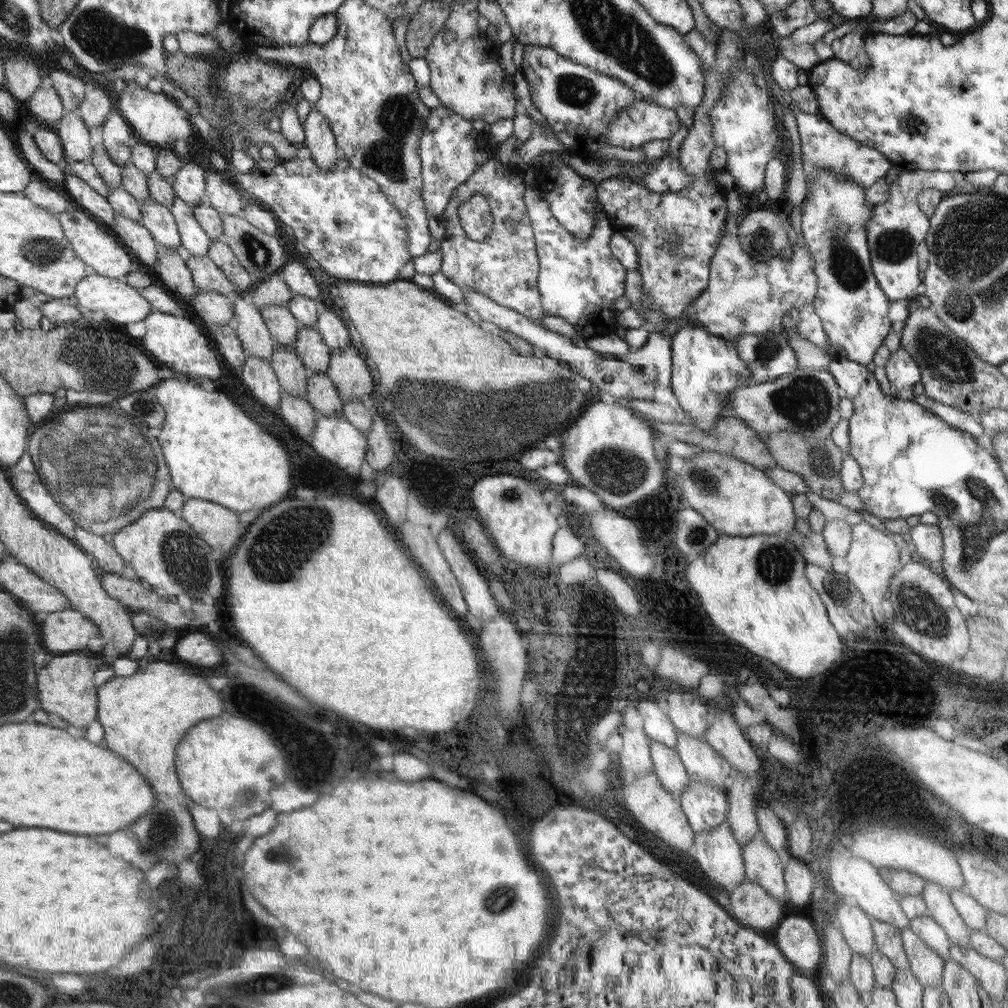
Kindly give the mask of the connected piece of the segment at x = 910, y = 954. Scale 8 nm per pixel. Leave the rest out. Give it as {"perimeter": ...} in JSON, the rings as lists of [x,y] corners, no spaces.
{"perimeter":[[[909,926],[901,930],[903,950],[910,962],[910,971],[923,987],[941,986],[942,973],[945,965],[943,958],[922,942]]]}

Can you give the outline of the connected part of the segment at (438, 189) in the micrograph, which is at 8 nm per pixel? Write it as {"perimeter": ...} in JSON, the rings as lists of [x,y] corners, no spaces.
{"perimeter":[[[446,107],[431,110],[431,117],[428,118],[419,141],[422,198],[428,214],[432,214],[432,218],[440,218],[454,190],[474,174],[477,166],[496,155],[488,133],[476,130],[471,120],[464,119]]]}

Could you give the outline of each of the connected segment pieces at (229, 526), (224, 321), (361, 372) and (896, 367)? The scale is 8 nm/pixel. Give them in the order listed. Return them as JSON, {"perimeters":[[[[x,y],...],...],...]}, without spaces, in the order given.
{"perimeters":[[[[189,498],[185,499],[178,513],[212,549],[222,550],[223,559],[236,550],[240,538],[244,538],[240,514],[220,506],[220,503]]],[[[197,291],[188,303],[194,314],[208,327],[226,326],[234,318],[232,303],[219,292]]],[[[352,344],[331,353],[325,374],[334,383],[343,402],[362,399],[364,394],[374,390],[369,366],[364,364],[360,352]]],[[[900,348],[891,354],[888,362],[883,366],[887,379],[900,388],[903,395],[908,394],[916,382],[921,380],[920,366],[914,357],[908,353],[908,348]]]]}

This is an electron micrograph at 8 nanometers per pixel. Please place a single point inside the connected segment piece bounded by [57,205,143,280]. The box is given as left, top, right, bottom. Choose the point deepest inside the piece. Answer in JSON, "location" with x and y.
{"location":[95,244]}

